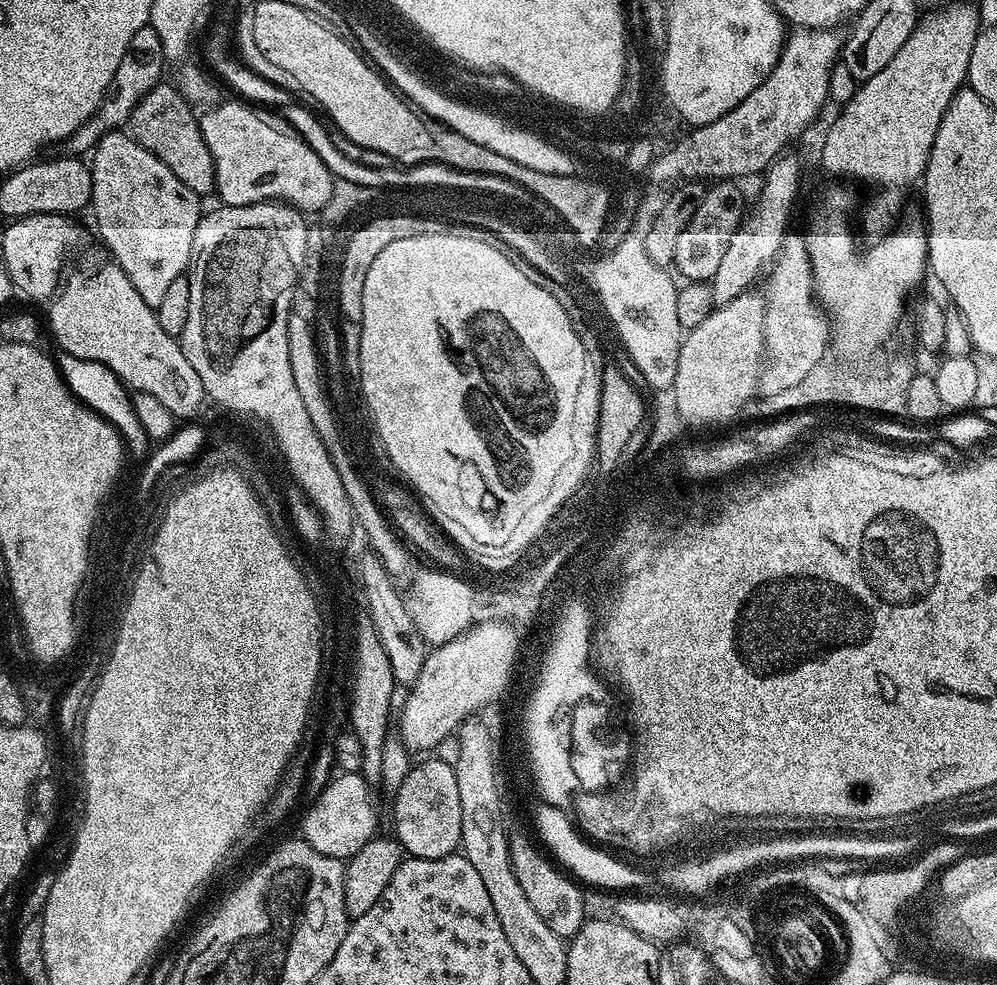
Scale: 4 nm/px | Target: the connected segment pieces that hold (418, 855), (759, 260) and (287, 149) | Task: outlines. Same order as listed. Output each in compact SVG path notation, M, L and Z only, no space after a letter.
M424 758L421 764L418 762L413 763L409 770L409 773L406 774L405 781L402 782L400 788L397 788L394 792L394 797L396 801L392 804L392 828L391 831L394 833L394 838L397 842L400 843L401 848L404 849L405 853L409 857L418 859L418 860L433 860L434 858L442 858L443 856L451 856L453 853L460 848L460 835L462 834L462 805L460 800L460 795L458 795L458 778L456 777L455 767L441 760L435 758Z
M791 155L780 156L763 173L759 181L760 193L757 194L752 209L749 212L747 209L746 215L740 221L740 228L734 230L734 238L730 238L730 246L710 281L717 306L734 302L734 298L750 291L761 279L766 262L776 258L776 251L780 249L780 244L789 231L788 219L792 216L792 207L795 206L796 195L800 192L800 160Z
M244 102L236 104L215 105L216 112L208 112L199 117L200 130L210 154L214 158L216 171L215 195L220 196L219 203L224 206L246 206L247 204L267 204L283 202L291 204L293 209L301 213L319 213L331 196L334 177L331 170L324 165L322 158L306 146L301 136L283 127L275 128L268 120L259 116L255 107Z

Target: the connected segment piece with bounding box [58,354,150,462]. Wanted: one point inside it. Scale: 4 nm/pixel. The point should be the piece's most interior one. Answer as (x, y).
(94, 384)

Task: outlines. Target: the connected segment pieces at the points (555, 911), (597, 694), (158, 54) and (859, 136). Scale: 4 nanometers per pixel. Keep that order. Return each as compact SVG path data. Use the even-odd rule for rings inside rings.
M513 835L509 839L508 849L514 866L514 874L526 893L530 906L534 906L534 910L538 910L542 922L546 922L546 926L550 926L550 930L554 934L558 934L562 938L571 938L584 925L586 919L584 896L580 893L581 885L571 875L561 871L532 840L531 842L524 836Z
M593 671L590 673L590 692L579 696L579 699L572 703L570 710L571 718L571 754L570 762L576 775L579 787L583 791L597 792L611 785L610 776L618 776L623 770L625 773L627 763L632 756L634 740L628 731L614 731L612 736L614 740L606 739L602 730L606 725L613 722L618 714L614 707L603 708L601 704L608 704L612 700L610 694L611 687L601 678L599 673ZM610 689L610 690L609 690Z
M151 26L138 30L138 34L134 34L134 38L130 38L130 46L126 50L126 54L122 54L122 62L118 62L118 70L114 74L112 85L104 95L100 109L74 135L68 137L66 141L67 151L72 154L91 153L92 149L96 147L96 143L107 132L127 125L134 106L138 106L140 99L154 85L161 83L163 76L160 75L164 72L164 64L166 65L166 57L162 50L162 38L158 38L158 34Z
M948 4L930 13L925 20L923 17L917 23L910 38L902 42L902 50L898 50L898 54L894 54L894 58L890 58L890 62L886 62L878 74L874 74L874 78L863 81L857 87L854 98L850 98L850 102L837 111L840 113L829 126L824 145L820 148L820 164L830 175L836 176L832 178L849 176L852 180L861 180L864 184L880 188L869 198L860 216L865 234L872 236L868 238L879 238L893 231L900 203L904 200L904 192L900 188L908 188L923 177L942 114L946 114L946 106L950 106L957 90L965 87L970 54L974 54L974 42L981 31L980 16L972 4Z

